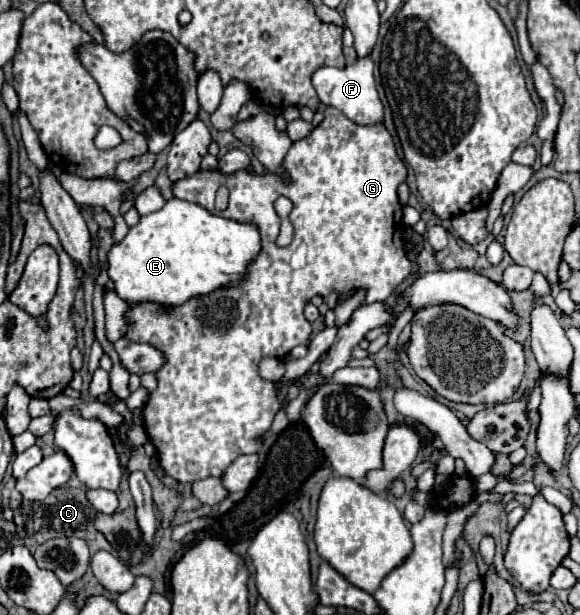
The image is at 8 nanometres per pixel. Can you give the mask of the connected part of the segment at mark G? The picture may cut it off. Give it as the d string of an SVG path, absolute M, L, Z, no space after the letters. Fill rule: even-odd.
M327 107L325 109L325 119L321 121L321 125L317 125L309 137L305 137L303 141L297 141L293 143L293 147L289 149L287 157L285 157L285 169L289 173L289 177L293 179L293 183L283 183L277 175L251 175L249 171L237 171L233 175L221 175L219 171L197 171L195 175L191 177L185 177L181 181L175 183L173 187L173 195L177 199L185 199L185 201L191 201L191 203L197 203L201 207L205 207L209 213L213 215L221 215L221 217L229 217L229 219L235 219L235 221L253 221L257 223L259 231L261 231L261 253L257 255L257 259L253 261L253 265L249 267L249 273L245 275L245 281L239 283L239 285L231 285L231 287L221 287L205 297L195 297L179 307L173 307L171 311L167 311L163 305L155 305L155 303L141 303L141 305L135 305L131 311L129 311L129 331L127 331L127 337L135 343L151 343L153 347L161 349L167 357L165 365L157 371L157 379L159 379L159 385L157 389L149 395L149 403L145 405L143 409L143 419L145 419L145 431L149 435L149 439L153 441L157 453L159 453L159 459L161 459L161 467L165 469L167 475L179 479L179 481L197 481L197 479L205 479L205 477L221 477L223 471L227 469L227 465L237 459L239 455L245 455L245 453L257 453L261 443L255 441L263 431L267 431L271 427L271 421L273 417L277 415L279 411L279 399L275 395L275 385L271 381L263 381L259 375L257 375L257 365L261 361L263 355L273 355L273 357L283 357L287 355L295 345L307 345L309 341L309 335L311 335L311 323L305 319L303 315L303 309L305 309L305 303L311 301L313 295L321 295L321 297L327 297L331 289L337 289L339 293L347 291L347 289L361 289L361 287L367 287L367 297L363 303L373 303L373 301L385 301L393 291L395 287L411 273L411 263L405 255L405 247L403 247L403 207L399 205L399 199L397 199L397 187L401 181L405 181L407 177L407 167L405 163L401 161L401 157L397 155L397 149L395 149L395 143L391 139L391 133L385 129L385 125L357 125L353 123L351 119L347 119L339 109L335 107ZM225 185L229 189L229 205L225 211L217 211L215 209L215 193L217 189ZM285 195L287 199L293 201L293 211L289 213L289 219L293 223L293 229L295 229L295 237L291 241L291 245L287 247L277 247L275 245L275 239L277 239L277 233L279 233L279 225L281 225L281 217L277 215L275 211L275 201L277 197ZM199 307L203 311L201 319L195 321L195 313L189 313L189 309L195 309Z

